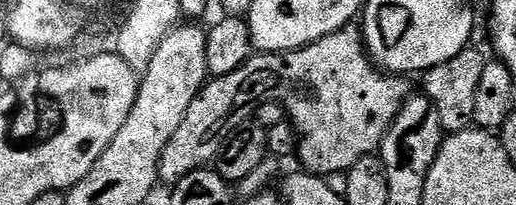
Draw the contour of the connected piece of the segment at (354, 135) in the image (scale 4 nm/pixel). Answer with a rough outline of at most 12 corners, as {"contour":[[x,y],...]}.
{"contour":[[355,25],[257,53],[212,78],[160,157],[160,182],[205,165],[232,102],[284,107],[301,167],[375,155],[410,97]]}

